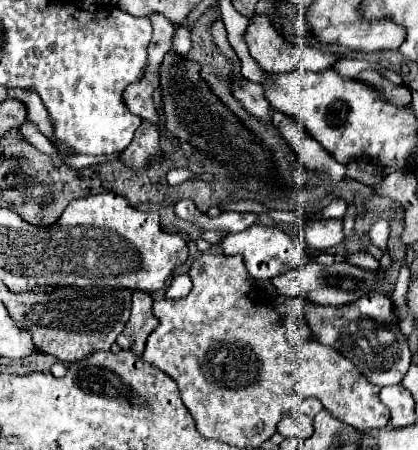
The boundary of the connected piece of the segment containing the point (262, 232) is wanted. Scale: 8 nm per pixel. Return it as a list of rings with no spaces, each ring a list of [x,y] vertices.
[[[253,224],[253,226],[245,228],[245,230],[239,232],[239,234],[227,236],[227,238],[221,242],[221,246],[223,246],[223,252],[225,252],[227,256],[235,256],[235,254],[237,254],[237,256],[243,256],[247,272],[253,276],[249,278],[250,282],[258,288],[260,287],[261,291],[270,298],[274,297],[275,289],[271,285],[271,282],[267,280],[273,278],[273,276],[285,274],[285,272],[289,272],[289,270],[293,270],[293,268],[303,266],[303,264],[305,264],[305,256],[307,256],[307,252],[305,252],[307,248],[305,248],[303,242],[295,242],[291,236],[283,234],[283,232],[277,230],[277,228],[267,228],[267,226],[259,226],[259,224]]]

